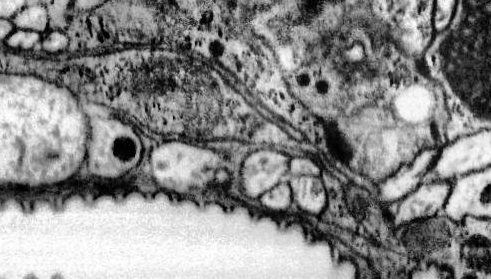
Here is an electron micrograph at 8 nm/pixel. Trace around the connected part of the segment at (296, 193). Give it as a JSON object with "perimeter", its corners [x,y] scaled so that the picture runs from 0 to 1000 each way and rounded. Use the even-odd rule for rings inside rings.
{"perimeter":[[[595,638],[595,717],[603,746],[611,746],[619,767],[656,767],[664,746],[664,681],[656,667],[652,638]]]}

